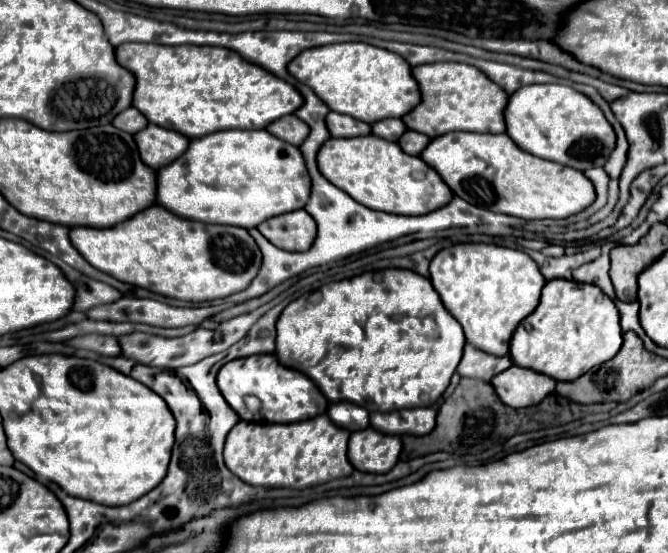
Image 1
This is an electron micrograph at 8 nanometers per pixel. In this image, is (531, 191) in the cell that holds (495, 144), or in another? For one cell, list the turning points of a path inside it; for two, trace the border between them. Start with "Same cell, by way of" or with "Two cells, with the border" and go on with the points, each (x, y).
Same cell, by way of (507, 147)

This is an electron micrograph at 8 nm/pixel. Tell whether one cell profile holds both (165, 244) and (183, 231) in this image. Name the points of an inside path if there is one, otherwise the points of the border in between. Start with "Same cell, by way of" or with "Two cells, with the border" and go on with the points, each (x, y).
Same cell, by way of (168, 242), (171, 231)

